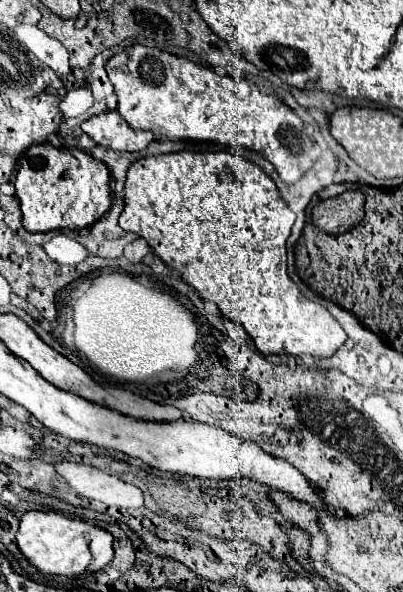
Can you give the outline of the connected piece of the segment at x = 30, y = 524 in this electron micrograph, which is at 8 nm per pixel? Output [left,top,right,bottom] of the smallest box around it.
[16,510,112,576]

